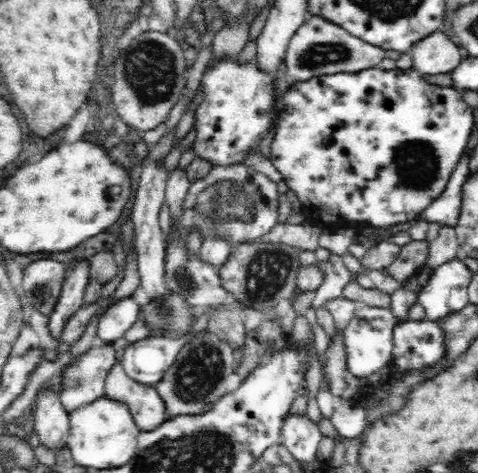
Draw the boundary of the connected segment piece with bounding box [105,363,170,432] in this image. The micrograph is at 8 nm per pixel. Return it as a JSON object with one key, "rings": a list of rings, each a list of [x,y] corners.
{"rings":[[[116,363],[107,374],[105,394],[109,399],[126,404],[140,432],[154,430],[170,418],[156,388],[132,380],[120,363]]]}

